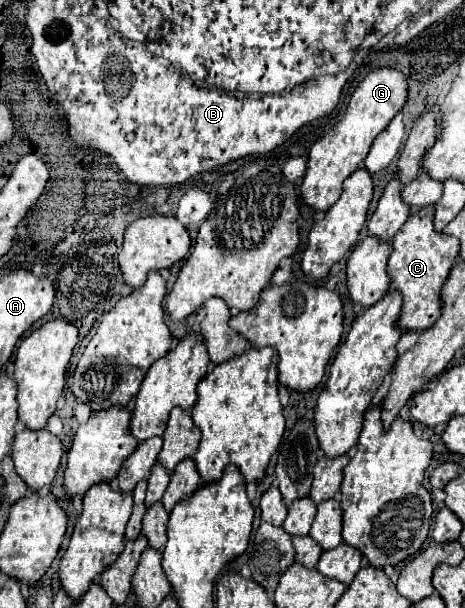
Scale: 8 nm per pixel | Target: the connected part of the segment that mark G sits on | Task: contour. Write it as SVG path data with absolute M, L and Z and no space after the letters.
M385 66L369 72L367 78L353 92L345 116L333 128L333 134L325 134L311 146L307 172L299 188L303 202L315 210L327 210L331 204L335 204L343 190L345 178L359 168L359 164L369 154L375 136L387 128L387 124L405 106L405 102L407 102L407 80L401 70Z

